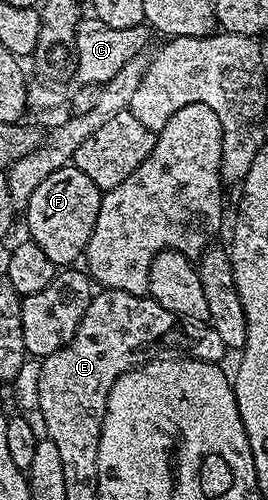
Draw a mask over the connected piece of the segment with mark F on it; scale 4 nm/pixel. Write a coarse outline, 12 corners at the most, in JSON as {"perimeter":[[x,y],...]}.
{"perimeter":[[72,164],[23,210],[54,266],[84,255],[102,193]]}

